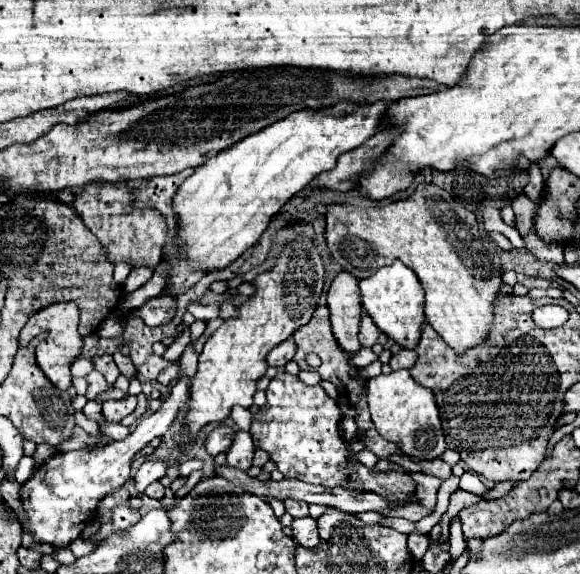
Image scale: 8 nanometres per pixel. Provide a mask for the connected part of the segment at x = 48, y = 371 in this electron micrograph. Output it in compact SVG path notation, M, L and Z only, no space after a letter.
M54 303L52 307L46 307L44 311L38 311L28 319L26 327L20 333L20 345L26 347L36 335L48 333L48 337L36 347L36 361L38 367L44 371L44 375L60 389L70 389L72 385L72 375L70 375L70 365L82 355L82 337L78 333L78 307L76 303Z

